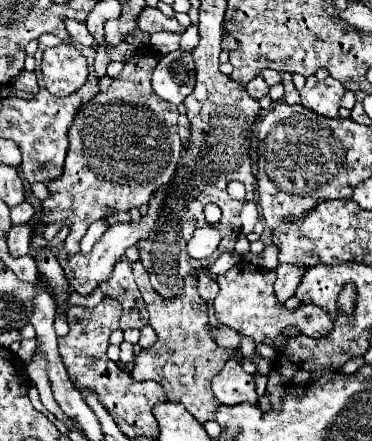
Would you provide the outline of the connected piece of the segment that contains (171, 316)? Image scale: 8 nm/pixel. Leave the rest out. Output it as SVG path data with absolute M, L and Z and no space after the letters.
M134 270L136 284L138 284L142 298L146 302L146 308L150 312L150 326L156 330L158 340L150 350L142 350L136 356L132 376L136 380L158 382L166 390L170 402L182 402L186 406L186 410L192 412L194 418L204 424L208 420L214 420L216 406L220 404L210 390L210 382L222 370L226 360L232 358L238 350L220 348L220 346L216 346L214 338L210 336L208 306L196 292L196 274L198 272L194 272L192 276L186 276L184 296L178 296L172 302L168 298L162 298L150 286L146 270Z

